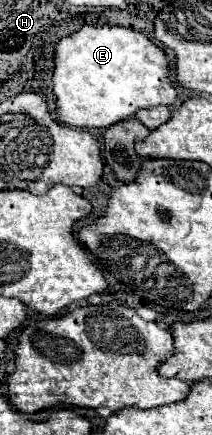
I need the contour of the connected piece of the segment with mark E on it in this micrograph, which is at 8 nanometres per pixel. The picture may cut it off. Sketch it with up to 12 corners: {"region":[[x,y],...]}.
{"region":[[123,26],[55,48],[57,120],[109,128],[177,100],[163,48]]}

